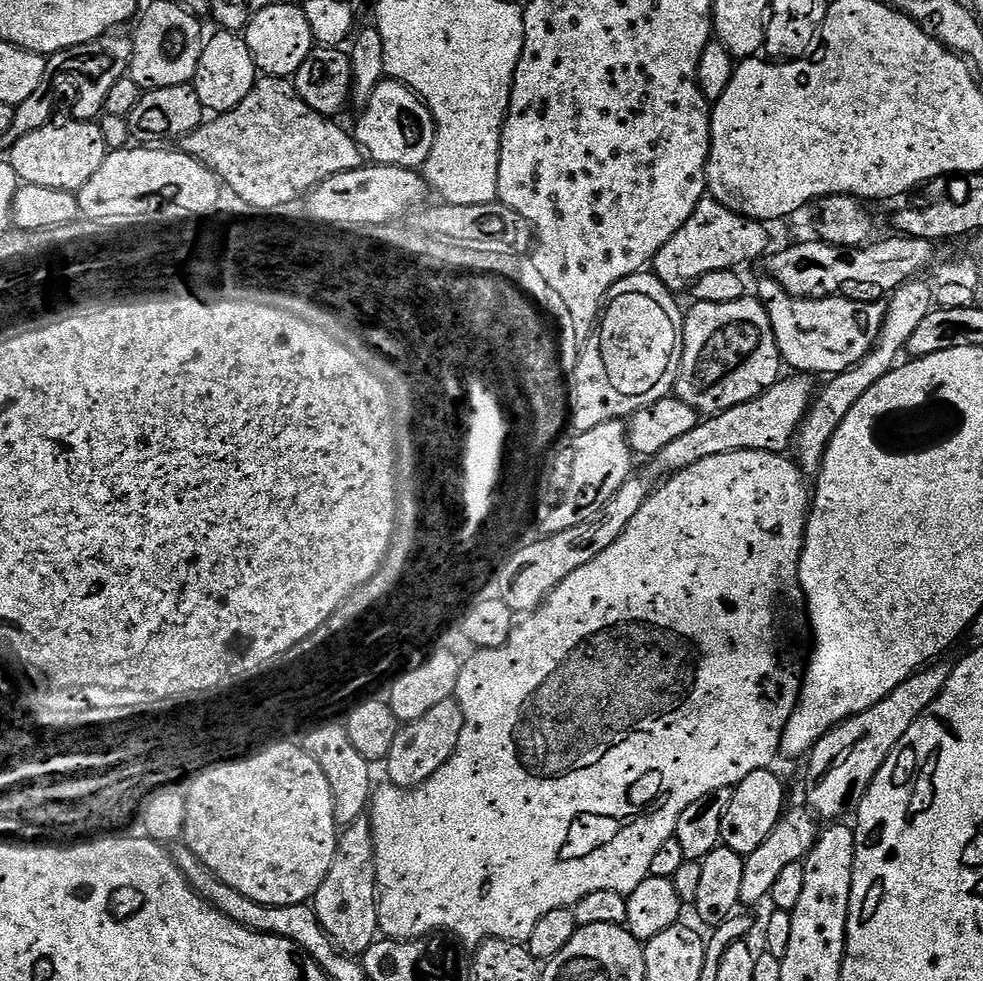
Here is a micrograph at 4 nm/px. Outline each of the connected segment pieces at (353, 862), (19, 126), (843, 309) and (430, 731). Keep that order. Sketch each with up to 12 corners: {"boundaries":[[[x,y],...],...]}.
{"boundaries":[[[372,826],[339,833],[314,900],[336,947],[363,957],[380,932]],[[109,34],[51,57],[16,108],[17,138],[53,123],[56,104],[95,121],[129,75],[132,40]],[[771,278],[781,361],[800,374],[855,368],[879,340],[887,303],[792,296]],[[438,702],[390,746],[387,783],[417,788],[462,738],[462,706]]]}

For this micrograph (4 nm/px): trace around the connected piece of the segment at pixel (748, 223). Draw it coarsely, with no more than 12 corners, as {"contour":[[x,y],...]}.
{"contour":[[702,199],[651,271],[673,294],[769,251],[767,227]]}

